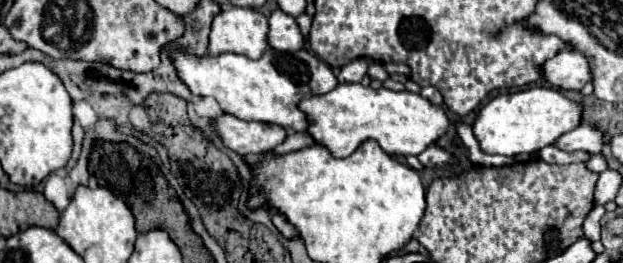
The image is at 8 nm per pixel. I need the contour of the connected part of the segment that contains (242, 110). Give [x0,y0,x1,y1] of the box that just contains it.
[170,48,338,132]

